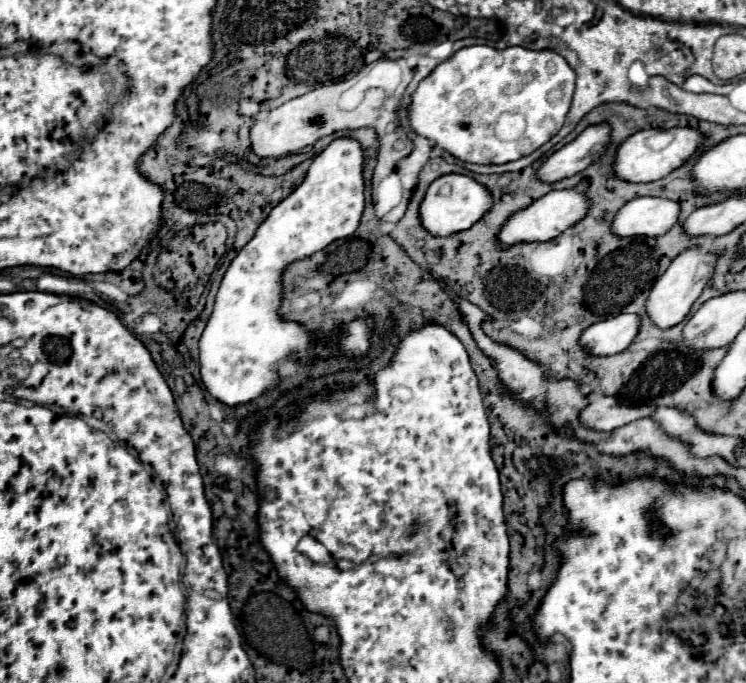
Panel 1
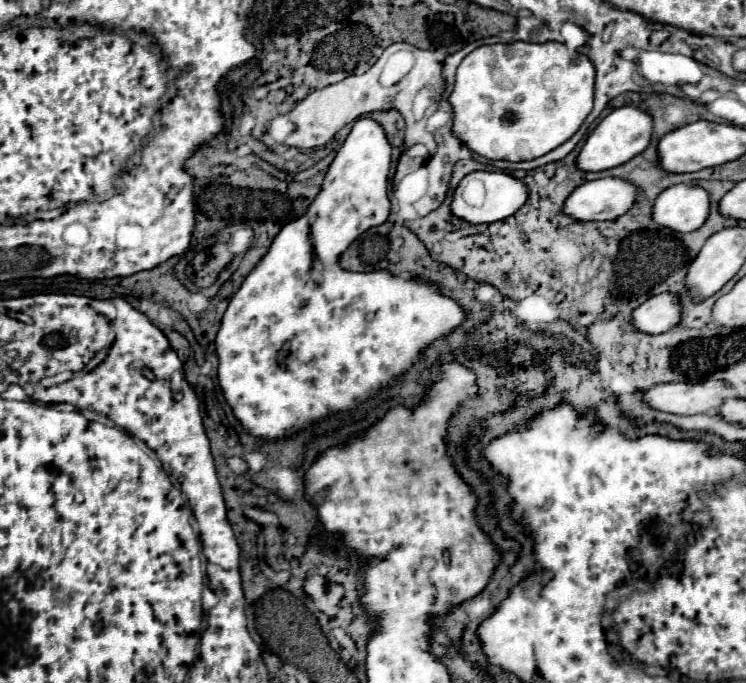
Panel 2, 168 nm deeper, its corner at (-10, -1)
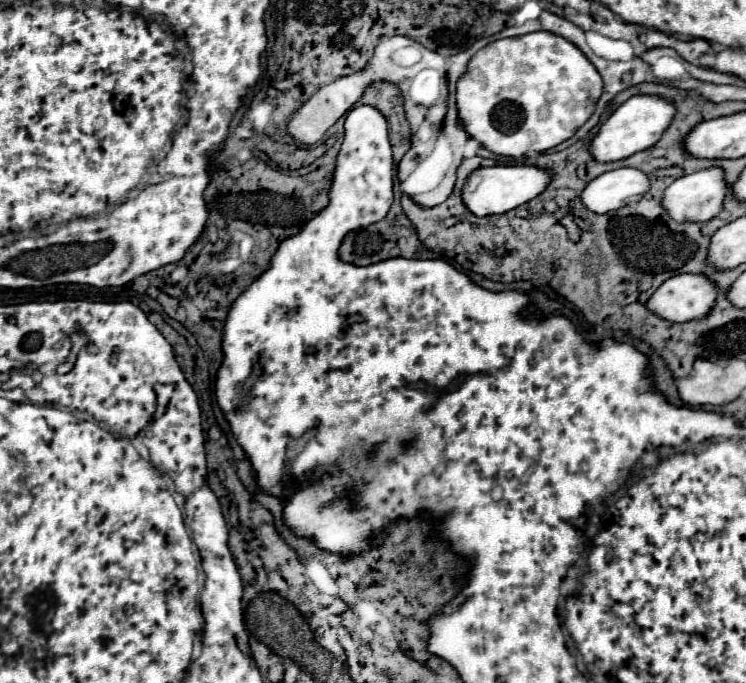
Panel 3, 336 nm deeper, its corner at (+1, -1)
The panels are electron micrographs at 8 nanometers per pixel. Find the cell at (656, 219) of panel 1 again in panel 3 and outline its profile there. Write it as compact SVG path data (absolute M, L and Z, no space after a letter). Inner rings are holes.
M707 167L675 179L665 191L663 207L675 221L709 221L717 217L719 211L723 209L725 195L727 195L725 171L721 167Z

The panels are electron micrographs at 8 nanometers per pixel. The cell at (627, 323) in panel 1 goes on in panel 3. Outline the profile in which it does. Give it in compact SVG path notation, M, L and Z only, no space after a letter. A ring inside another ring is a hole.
M683 273L667 279L649 299L649 309L659 317L685 323L705 317L719 297L719 287L703 273Z

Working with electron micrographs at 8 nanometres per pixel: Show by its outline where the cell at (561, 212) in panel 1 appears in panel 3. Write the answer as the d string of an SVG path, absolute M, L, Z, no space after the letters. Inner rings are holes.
M621 167L593 179L581 199L595 213L607 213L639 201L649 191L649 177L633 167Z

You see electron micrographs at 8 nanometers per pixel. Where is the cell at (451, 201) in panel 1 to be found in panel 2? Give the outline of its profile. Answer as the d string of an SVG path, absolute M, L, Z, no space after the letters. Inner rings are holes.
M474 171L466 175L456 187L450 209L454 217L460 217L472 225L494 223L494 221L502 221L514 215L524 205L526 197L528 197L528 189L520 179L502 171Z

